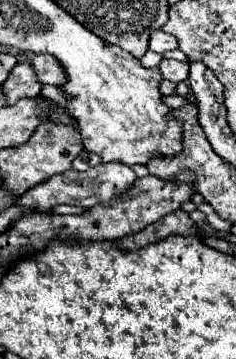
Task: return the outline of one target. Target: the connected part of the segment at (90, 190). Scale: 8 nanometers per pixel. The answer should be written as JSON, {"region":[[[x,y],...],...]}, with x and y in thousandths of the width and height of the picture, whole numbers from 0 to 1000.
{"region":[[[424,457],[364,479],[288,474],[271,485],[229,485],[203,501],[102,535],[68,568],[153,579],[161,591],[195,591],[246,568],[314,568],[347,579],[390,579],[407,568],[458,568],[475,557],[500,557],[517,540],[534,540],[568,518],[568,507],[576,507],[576,485],[559,468],[525,468],[525,457]]]}

